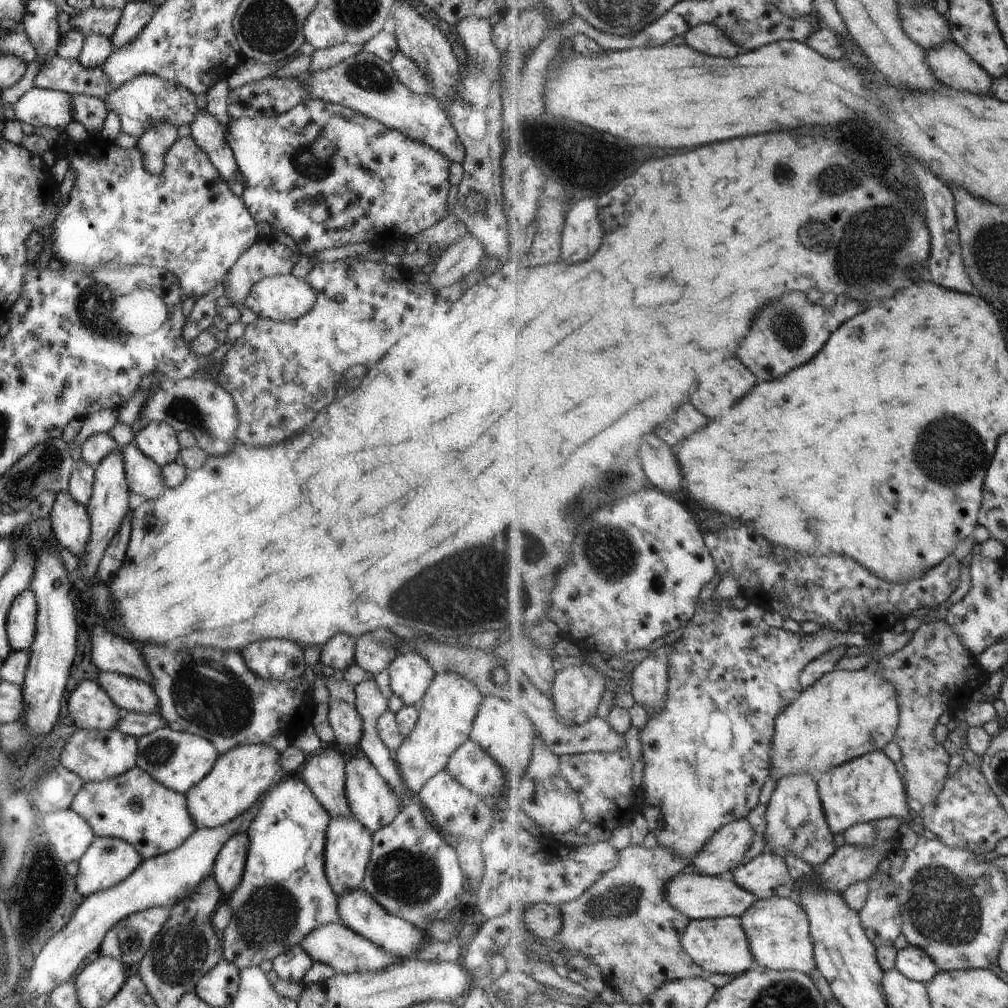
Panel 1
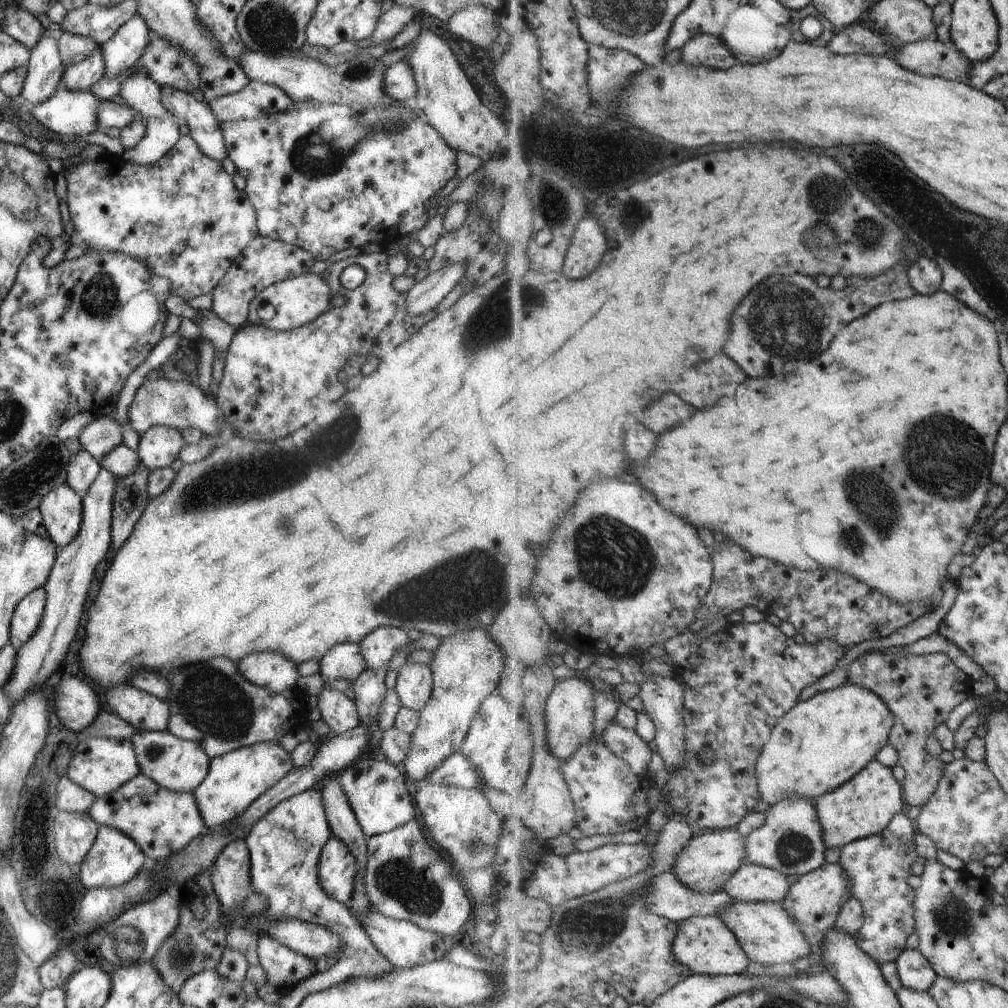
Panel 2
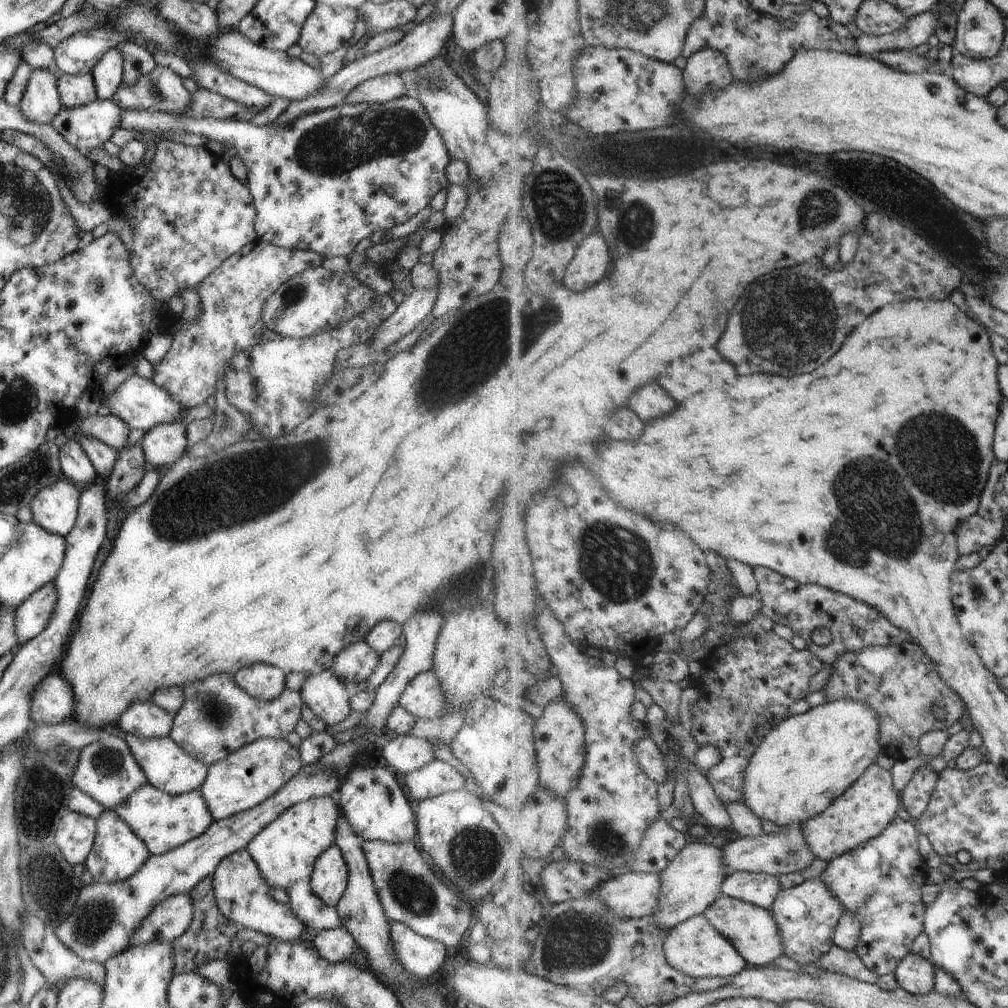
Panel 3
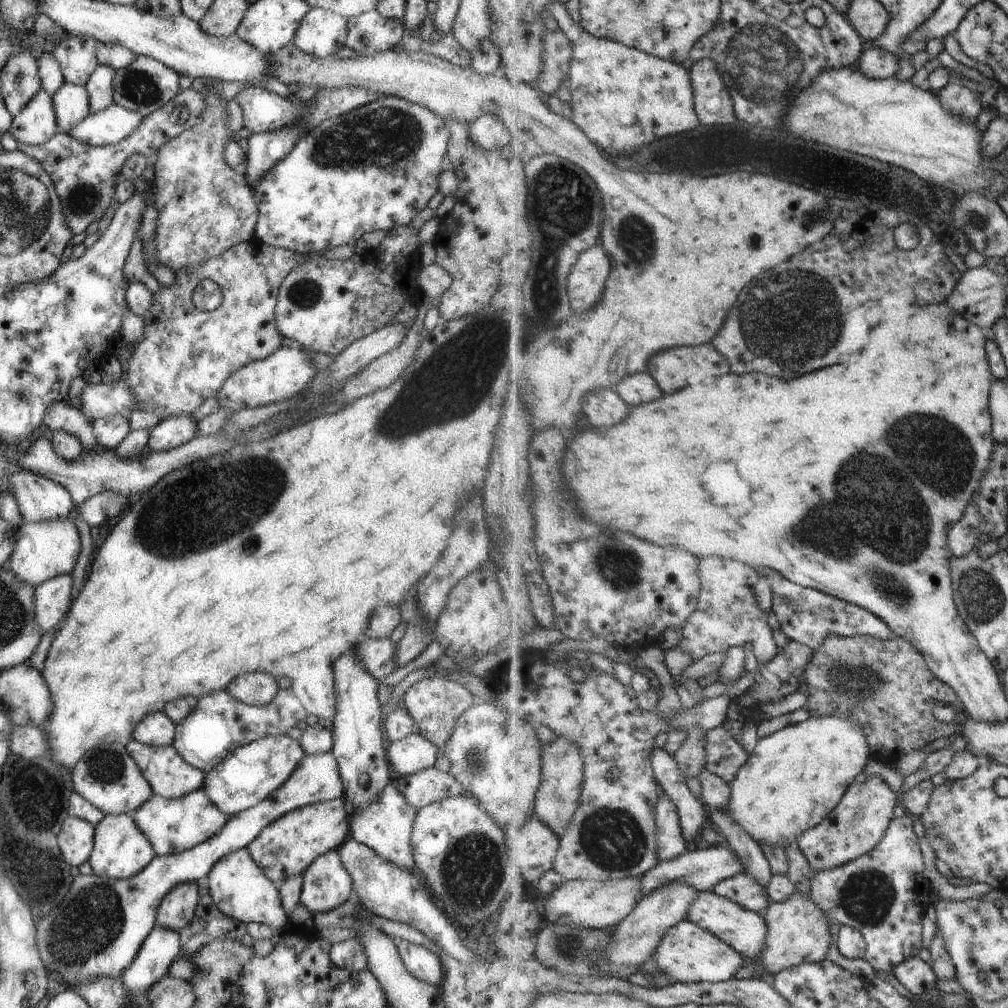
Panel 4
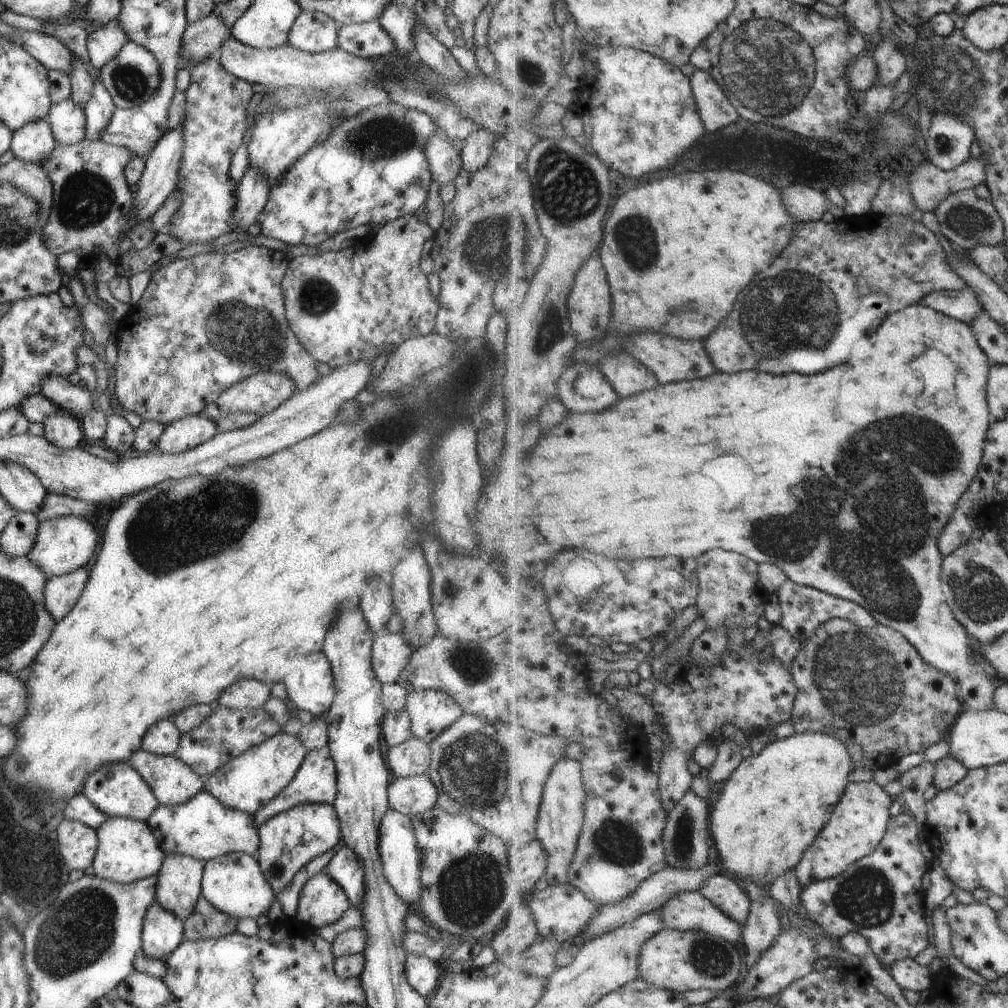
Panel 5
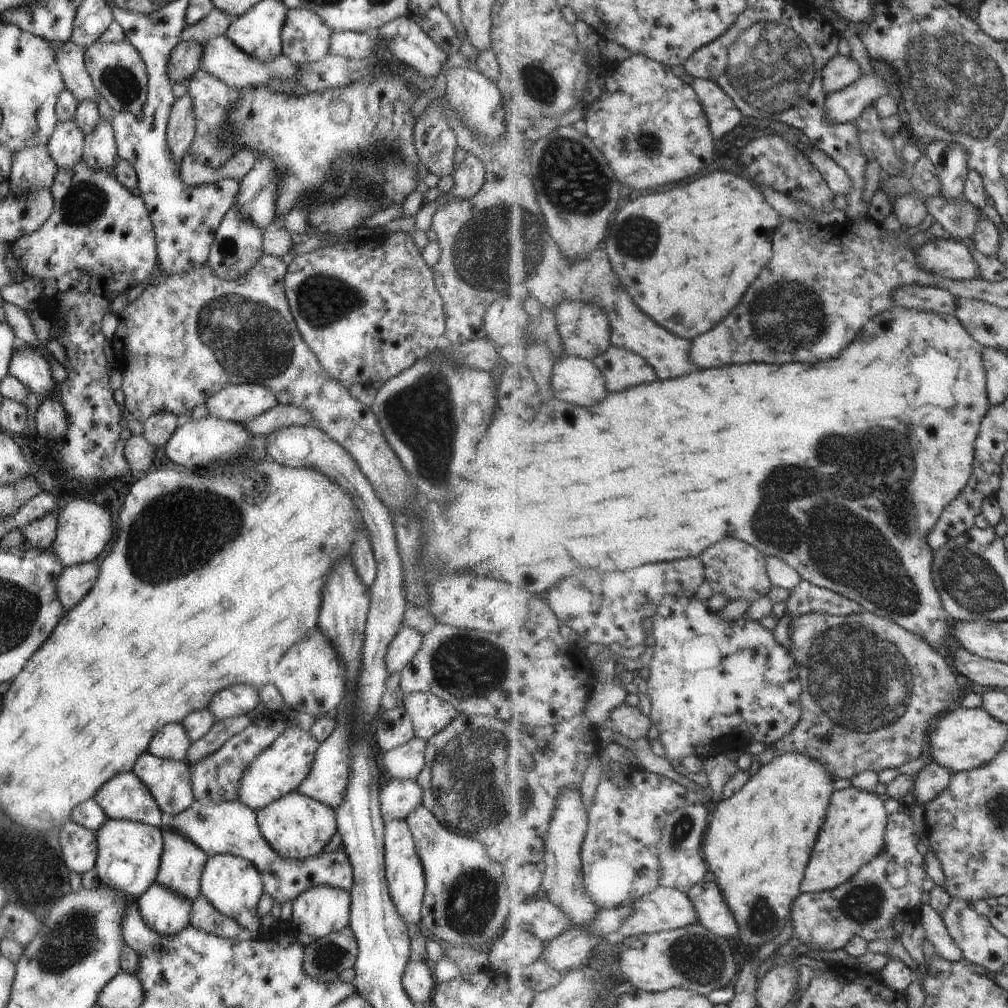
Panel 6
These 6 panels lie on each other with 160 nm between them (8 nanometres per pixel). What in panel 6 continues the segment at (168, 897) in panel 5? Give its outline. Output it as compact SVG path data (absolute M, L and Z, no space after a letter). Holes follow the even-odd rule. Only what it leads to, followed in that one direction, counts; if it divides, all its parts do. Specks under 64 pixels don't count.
M168 828L161 832L163 850L154 882L192 901L208 856L185 835Z

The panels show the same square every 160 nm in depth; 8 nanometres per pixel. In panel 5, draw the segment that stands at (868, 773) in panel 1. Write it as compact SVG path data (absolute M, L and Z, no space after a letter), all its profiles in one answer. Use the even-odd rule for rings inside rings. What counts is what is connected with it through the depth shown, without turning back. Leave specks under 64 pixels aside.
M873 780L848 784L832 819L820 832L816 842L805 851L804 859L795 870L801 888L843 874L852 864L869 856L880 846L888 831L893 804L893 798L881 787Z

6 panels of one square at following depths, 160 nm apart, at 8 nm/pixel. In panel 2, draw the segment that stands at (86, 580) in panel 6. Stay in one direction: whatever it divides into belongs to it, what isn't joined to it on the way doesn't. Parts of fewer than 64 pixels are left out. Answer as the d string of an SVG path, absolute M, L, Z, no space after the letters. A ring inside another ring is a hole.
M43 587L28 592L16 602L9 625L8 642L18 649L37 630L40 623L46 594Z

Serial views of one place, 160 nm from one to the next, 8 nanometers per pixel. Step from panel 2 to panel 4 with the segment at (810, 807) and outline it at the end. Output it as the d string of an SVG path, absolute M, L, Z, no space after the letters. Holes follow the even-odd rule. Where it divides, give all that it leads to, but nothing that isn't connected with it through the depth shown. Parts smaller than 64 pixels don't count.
M707 847L706 849L691 850L677 857L674 861L661 861L657 867L647 872L641 877L641 881L638 882L638 898L639 903L652 895L658 889L667 887L668 885L675 883L685 883L690 885L698 891L711 891L716 884L719 884L722 880L737 876L744 872L744 864L737 856L737 853L731 848L719 847Z

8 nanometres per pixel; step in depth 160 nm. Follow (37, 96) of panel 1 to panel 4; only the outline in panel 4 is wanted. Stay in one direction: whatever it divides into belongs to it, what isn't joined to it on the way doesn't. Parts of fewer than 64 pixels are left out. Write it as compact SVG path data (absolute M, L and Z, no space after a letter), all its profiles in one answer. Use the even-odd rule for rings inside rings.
M111 103L103 110L89 113L67 134L75 140L101 146L117 142L139 126L144 115Z

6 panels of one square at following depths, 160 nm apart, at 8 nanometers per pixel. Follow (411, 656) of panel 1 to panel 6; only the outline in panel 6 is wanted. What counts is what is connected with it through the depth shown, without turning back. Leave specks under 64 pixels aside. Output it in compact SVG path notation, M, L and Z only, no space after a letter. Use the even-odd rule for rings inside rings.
M409 693L402 700L405 712L410 716L414 736L426 741L451 722L456 710L431 693Z

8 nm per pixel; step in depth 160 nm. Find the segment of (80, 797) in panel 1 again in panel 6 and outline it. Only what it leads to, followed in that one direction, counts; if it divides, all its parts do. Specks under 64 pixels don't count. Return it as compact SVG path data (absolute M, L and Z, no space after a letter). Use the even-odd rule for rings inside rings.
M238 800L213 804L207 801L193 801L176 815L162 813L161 830L164 828L185 835L210 857L227 853L248 860L259 871L263 892L279 904L296 899L302 892L317 885L337 887L349 892L352 885L352 866L341 846L333 852L319 851L303 860L280 857L261 836L256 814Z

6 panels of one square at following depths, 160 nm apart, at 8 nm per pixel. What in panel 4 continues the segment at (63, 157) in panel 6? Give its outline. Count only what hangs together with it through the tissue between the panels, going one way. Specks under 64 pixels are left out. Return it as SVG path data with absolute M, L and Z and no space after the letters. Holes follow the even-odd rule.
M64 82L52 94L58 132L68 133L82 118L90 113L85 87Z

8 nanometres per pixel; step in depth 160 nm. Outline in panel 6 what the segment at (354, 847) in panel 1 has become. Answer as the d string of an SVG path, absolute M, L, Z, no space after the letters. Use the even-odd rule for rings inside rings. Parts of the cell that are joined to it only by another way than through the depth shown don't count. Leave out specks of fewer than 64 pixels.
M327 885L311 887L293 899L291 906L292 912L286 917L291 919L298 933L313 936L315 939L337 932L350 922L350 893L337 887Z

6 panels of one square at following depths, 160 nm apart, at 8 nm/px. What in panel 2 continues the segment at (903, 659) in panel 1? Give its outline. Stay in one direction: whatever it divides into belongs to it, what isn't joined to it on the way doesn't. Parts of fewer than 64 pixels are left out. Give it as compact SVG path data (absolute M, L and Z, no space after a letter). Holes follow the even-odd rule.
M897 646L887 648L880 651L867 651L861 653L856 659L850 662L847 670L847 681L860 686L864 689L873 691L885 704L889 710L895 715L896 723L890 732L889 745L891 745L898 753L899 764L905 770L904 800L907 807L920 806L923 808L932 798L934 792L939 786L941 777L947 764L939 760L939 756L929 756L925 752L925 744L927 738L933 735L936 728L944 725L949 720L949 714L963 705L965 700L973 697L973 682L957 668L955 662L943 653L935 653L929 655L915 655L898 650Z

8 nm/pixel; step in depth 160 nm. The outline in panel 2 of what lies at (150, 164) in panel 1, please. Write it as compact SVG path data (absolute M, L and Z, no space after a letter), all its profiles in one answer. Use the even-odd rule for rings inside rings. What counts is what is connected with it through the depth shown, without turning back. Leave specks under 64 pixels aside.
M135 71L132 75L127 75L121 81L118 95L121 96L125 104L140 112L146 118L143 138L133 148L124 150L119 156L120 160L136 165L150 165L157 162L180 137L178 129L179 116L172 115L160 103L160 88L153 79L150 79L146 72Z

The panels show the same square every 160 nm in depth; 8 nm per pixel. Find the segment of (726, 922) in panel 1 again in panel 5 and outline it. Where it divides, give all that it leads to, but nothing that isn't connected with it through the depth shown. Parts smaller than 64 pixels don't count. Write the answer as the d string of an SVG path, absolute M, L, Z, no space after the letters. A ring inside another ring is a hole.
M663 929L643 943L639 970L641 979L668 991L709 989L725 992L738 983L743 962L739 950L727 939L706 932Z

